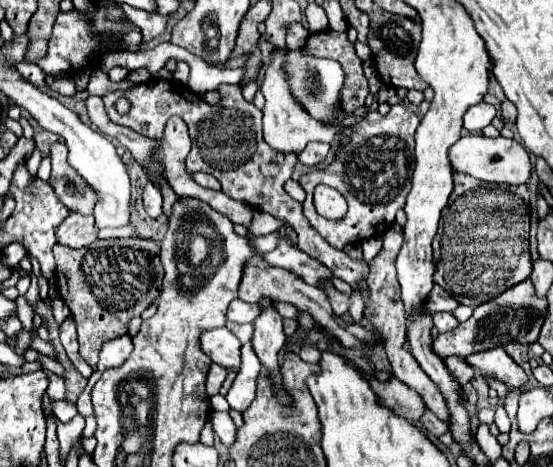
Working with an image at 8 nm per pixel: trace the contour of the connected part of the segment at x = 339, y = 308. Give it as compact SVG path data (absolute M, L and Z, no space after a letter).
M322 280L318 288L322 288L324 294L328 296L330 304L332 304L332 312L334 312L336 316L342 316L342 314L348 310L348 296L346 296L346 294L340 294L340 292L332 286L330 280Z

